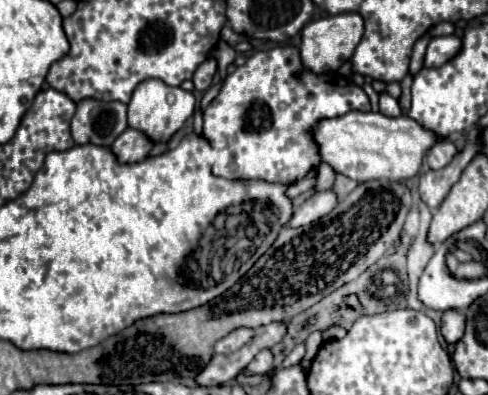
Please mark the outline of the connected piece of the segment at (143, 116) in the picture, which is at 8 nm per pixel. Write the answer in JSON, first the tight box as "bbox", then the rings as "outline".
{"bbox":[129,79,195,141],"outline":[[[145,79],[137,85],[129,101],[129,127],[145,131],[155,141],[167,141],[183,127],[183,123],[193,115],[193,111],[195,97],[191,91],[183,91],[181,87],[169,87],[159,79]]]}

